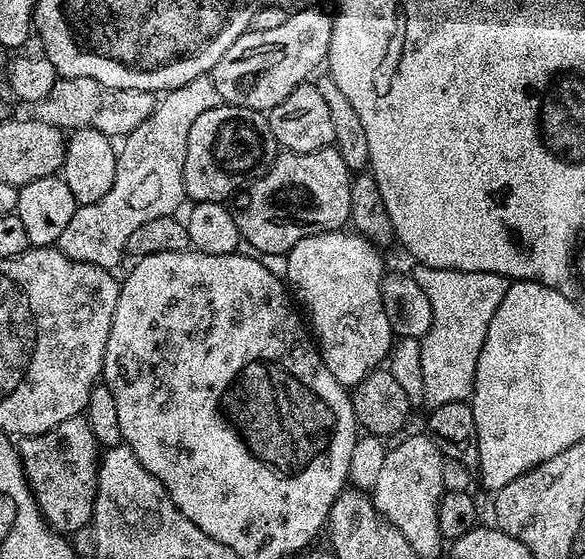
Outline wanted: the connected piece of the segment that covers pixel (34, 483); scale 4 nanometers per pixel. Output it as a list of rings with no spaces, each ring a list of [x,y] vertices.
[[[84,414],[55,425],[47,433],[26,435],[16,444],[21,454],[25,480],[33,490],[35,501],[54,531],[72,533],[89,527],[97,492],[97,435]]]

